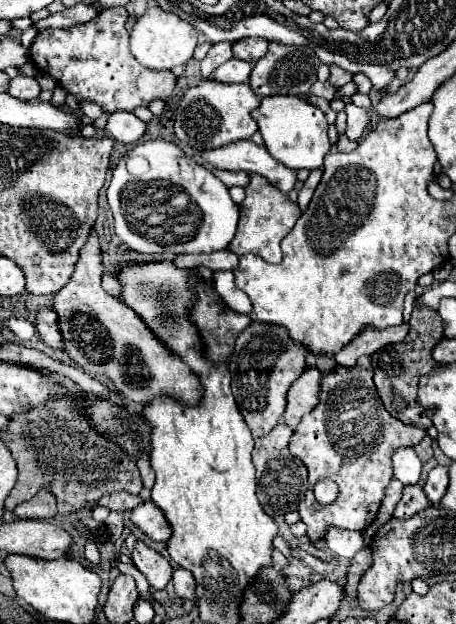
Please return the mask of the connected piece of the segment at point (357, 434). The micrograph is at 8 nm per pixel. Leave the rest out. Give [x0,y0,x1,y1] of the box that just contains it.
[289,357,425,541]

